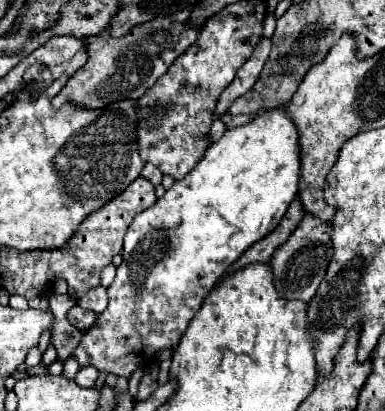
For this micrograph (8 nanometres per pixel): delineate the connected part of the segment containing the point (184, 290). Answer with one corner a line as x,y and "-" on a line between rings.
272,108
258,114
246,126
236,126
224,132
224,136
210,144
204,160
180,182
174,182
154,206
134,218
124,236
122,264
116,278
108,288
108,308
98,316
96,324
84,332
80,346
74,350
74,358
80,366
96,366
100,372
114,372
130,378
136,368
162,348
174,350
190,320
202,306
204,296
224,276
226,268
236,262
248,246
268,236
272,228
282,220
288,204
298,194
300,182
300,134
296,124
288,116
288,108

